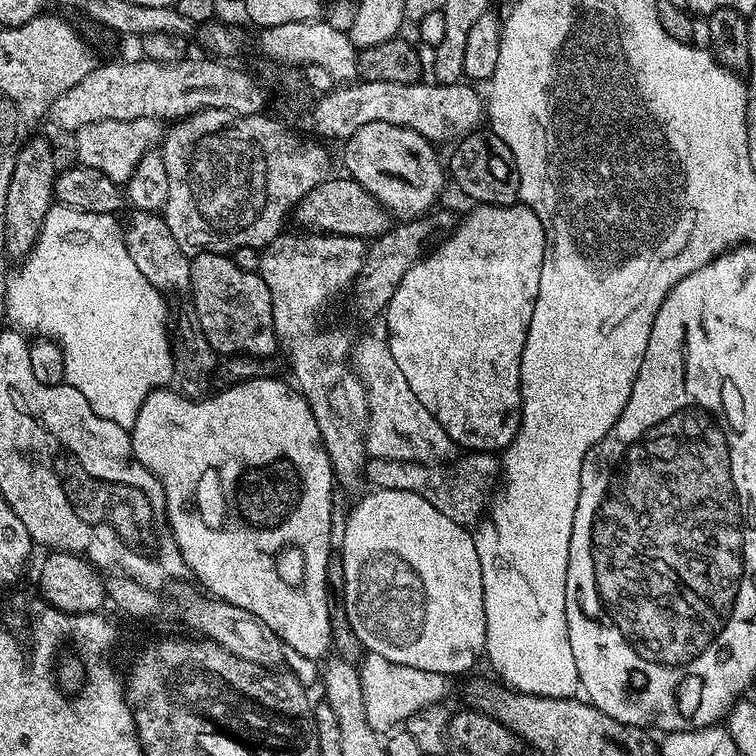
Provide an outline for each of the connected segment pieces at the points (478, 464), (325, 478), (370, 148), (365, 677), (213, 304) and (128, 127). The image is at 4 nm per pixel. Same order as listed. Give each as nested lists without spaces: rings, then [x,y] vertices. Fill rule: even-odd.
[[[469,451],[467,454],[457,455],[451,462],[443,464],[369,459],[364,466],[364,475],[367,483],[372,483],[369,485],[373,489],[410,490],[414,494],[426,498],[426,502],[430,502],[430,506],[442,510],[442,514],[446,514],[446,518],[450,518],[450,522],[472,526],[485,515],[486,509],[497,491],[498,481],[502,476],[502,464],[493,453]]]
[[[261,374],[253,376],[251,380],[241,380],[239,382],[229,383],[228,388],[221,390],[217,396],[208,396],[205,400],[187,400],[184,396],[179,396],[176,392],[171,392],[171,387],[161,386],[156,391],[150,393],[142,402],[142,406],[138,410],[138,418],[134,422],[134,426],[130,430],[132,438],[132,453],[138,458],[138,462],[142,462],[142,466],[146,466],[146,470],[150,470],[158,478],[158,482],[162,482],[162,490],[166,494],[166,514],[170,522],[170,530],[174,534],[174,538],[180,547],[182,558],[186,562],[189,573],[200,579],[200,584],[207,590],[215,599],[225,600],[234,606],[242,606],[242,610],[250,610],[250,614],[254,614],[254,618],[258,618],[262,622],[266,622],[266,626],[270,626],[270,630],[274,630],[274,634],[278,634],[278,638],[284,641],[289,649],[292,648],[300,656],[305,656],[308,660],[323,661],[329,655],[332,647],[332,631],[330,630],[330,614],[327,612],[327,584],[326,584],[326,566],[328,557],[334,552],[332,547],[332,488],[334,489],[334,477],[332,474],[332,460],[326,454],[324,449],[324,440],[320,436],[318,430],[318,422],[314,422],[314,414],[310,410],[308,401],[300,395],[299,391],[291,383],[283,384],[280,380],[275,380],[272,376]]]
[[[369,122],[362,130],[354,130],[347,140],[343,141],[344,168],[349,177],[357,180],[373,196],[380,205],[396,218],[423,216],[437,203],[440,191],[446,184],[446,168],[442,156],[436,153],[437,145],[431,140],[422,138],[418,130],[410,130],[406,126],[390,126],[390,122]]]
[[[368,652],[359,665],[362,684],[362,706],[366,708],[366,722],[375,732],[391,733],[399,729],[412,715],[430,707],[444,704],[452,692],[453,677],[430,670],[418,670],[414,666],[402,666],[382,658],[382,654]]]
[[[199,252],[191,257],[190,266],[190,302],[198,314],[198,322],[202,322],[202,334],[206,334],[206,342],[210,342],[217,357],[255,356],[265,358],[272,351],[277,351],[278,341],[274,326],[274,310],[270,290],[266,290],[266,282],[262,282],[259,271],[247,272],[236,266],[231,255],[218,252]]]
[[[134,118],[133,120],[111,120],[90,122],[74,134],[76,140],[75,163],[90,170],[101,171],[119,186],[127,185],[138,162],[161,143],[165,125],[156,118]],[[161,135],[161,136],[160,136]],[[157,143],[157,144],[156,144]]]

